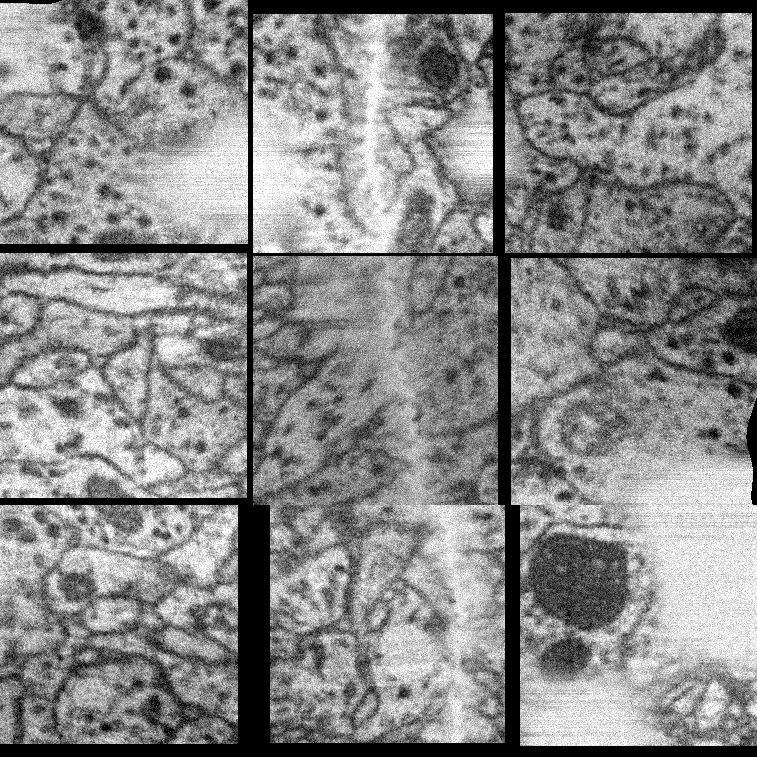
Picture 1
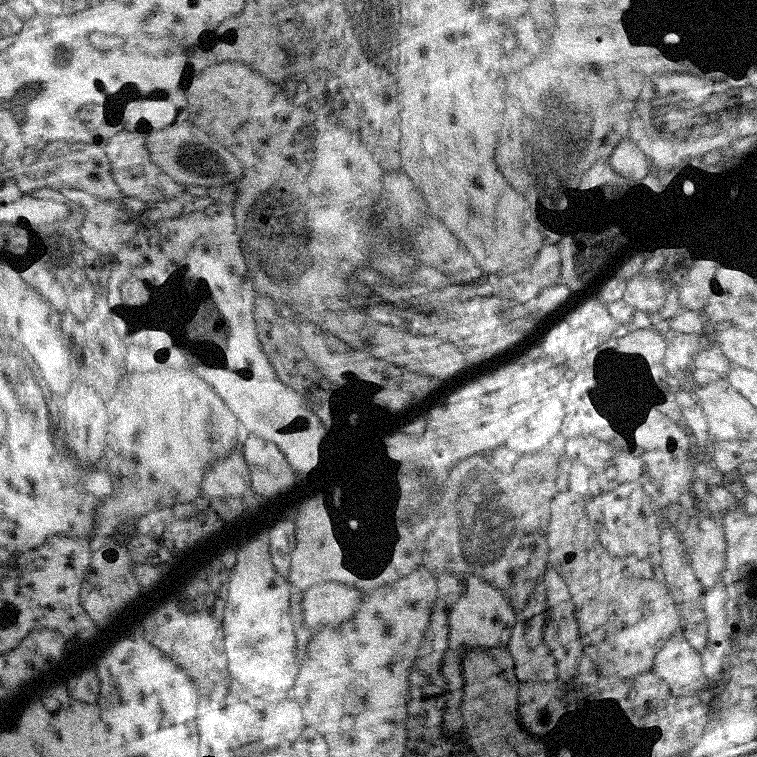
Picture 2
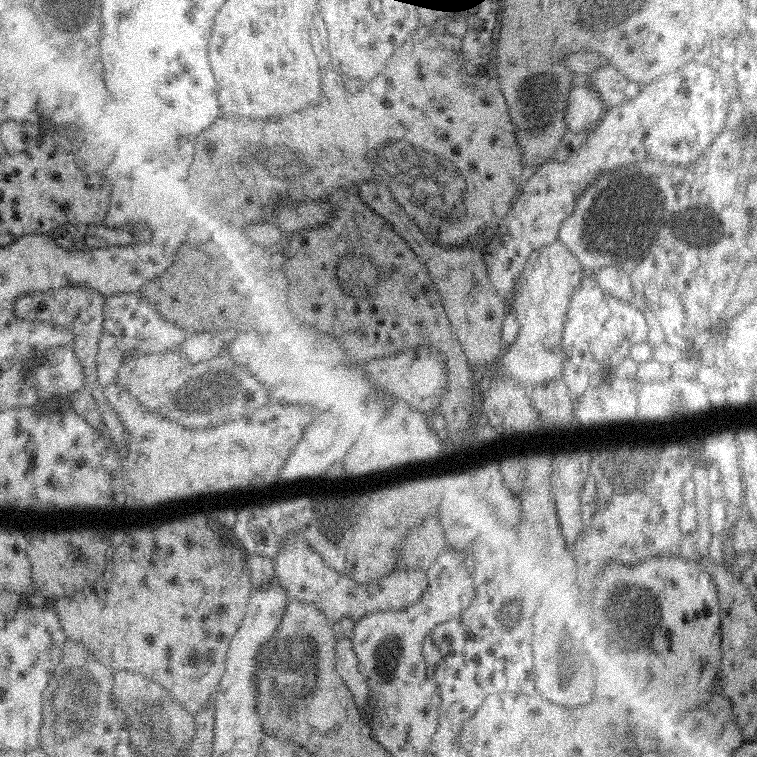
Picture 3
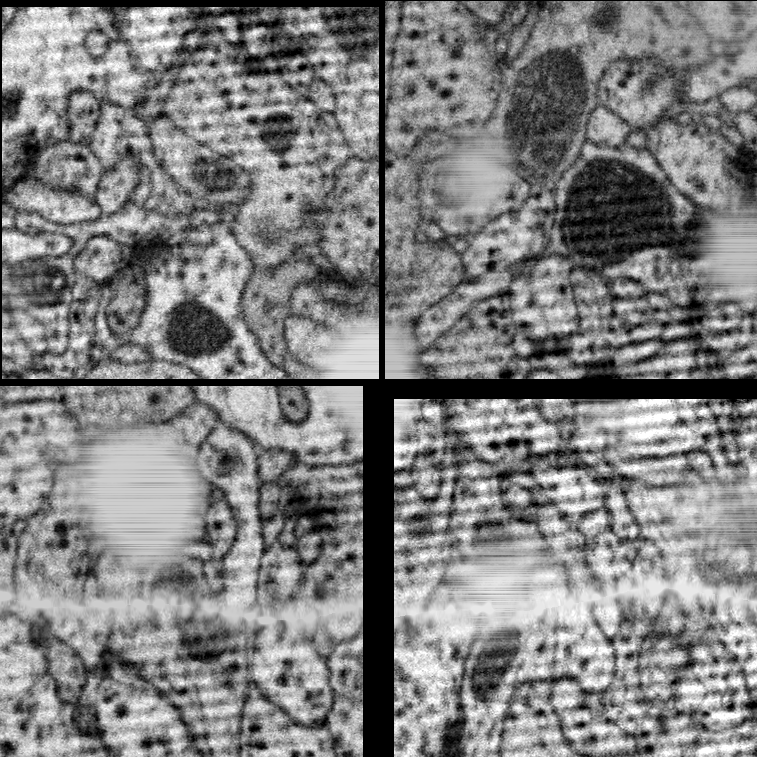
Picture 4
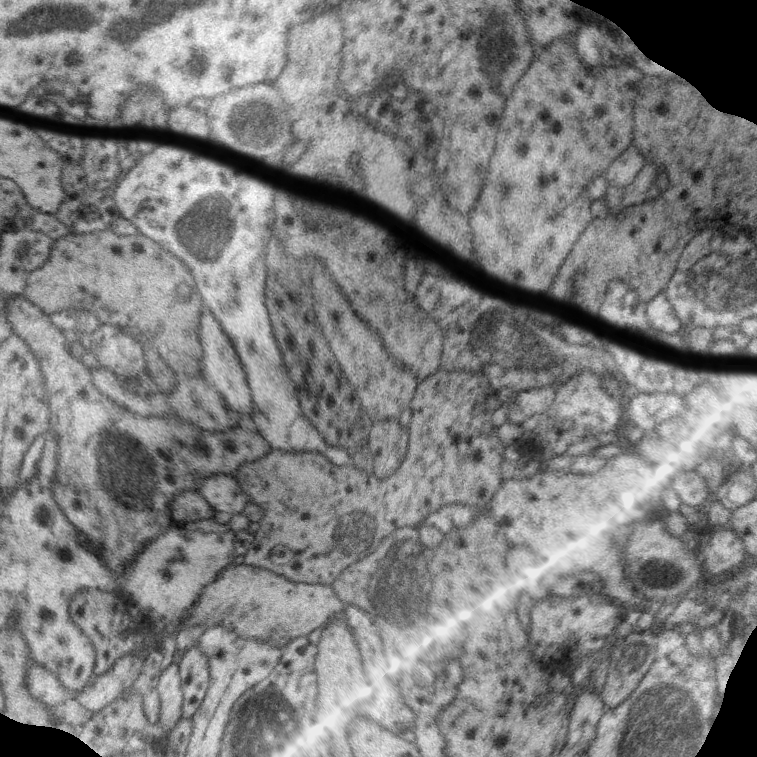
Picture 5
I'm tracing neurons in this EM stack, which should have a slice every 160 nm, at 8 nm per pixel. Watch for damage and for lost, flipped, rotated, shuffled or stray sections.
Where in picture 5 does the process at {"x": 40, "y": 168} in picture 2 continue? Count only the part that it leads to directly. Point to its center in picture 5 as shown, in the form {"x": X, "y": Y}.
{"x": 144, "y": 113}

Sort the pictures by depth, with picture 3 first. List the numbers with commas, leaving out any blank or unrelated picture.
3, 1, 4, 2, 5

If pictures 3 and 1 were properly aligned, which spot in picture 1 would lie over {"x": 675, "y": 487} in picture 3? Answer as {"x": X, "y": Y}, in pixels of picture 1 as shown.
{"x": 290, "y": 709}

